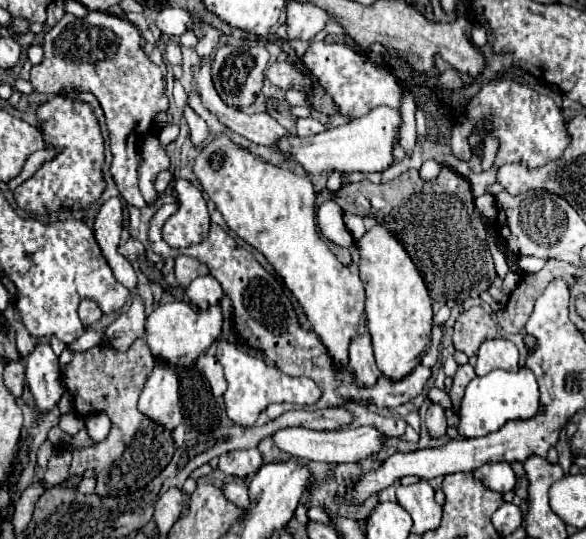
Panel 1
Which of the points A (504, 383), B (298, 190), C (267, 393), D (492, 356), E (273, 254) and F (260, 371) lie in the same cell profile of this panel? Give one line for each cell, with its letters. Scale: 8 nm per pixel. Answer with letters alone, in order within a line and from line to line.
A
B E
C F
D

